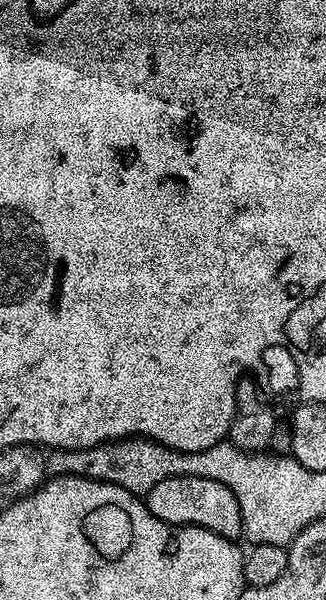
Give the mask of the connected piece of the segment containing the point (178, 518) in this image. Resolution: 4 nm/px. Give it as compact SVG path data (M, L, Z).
M162 479L162 483L146 494L146 504L152 514L171 525L197 525L233 539L239 538L244 531L242 511L238 507L238 499L234 499L234 491L230 491L230 487L222 487L222 483L214 483L214 479Z

